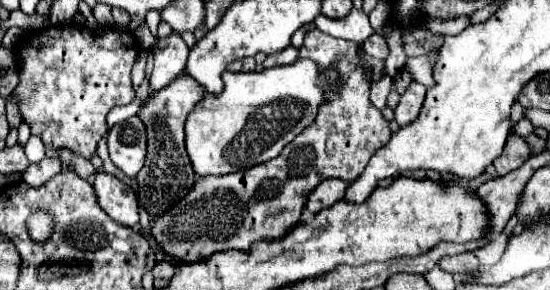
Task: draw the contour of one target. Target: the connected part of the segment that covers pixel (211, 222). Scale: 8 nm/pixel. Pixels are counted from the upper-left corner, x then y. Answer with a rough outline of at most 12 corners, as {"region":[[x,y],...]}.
{"region":[[309,30],[299,58],[345,82],[281,156],[207,176],[157,218],[189,264],[285,236],[325,178],[391,138],[357,42]]}

